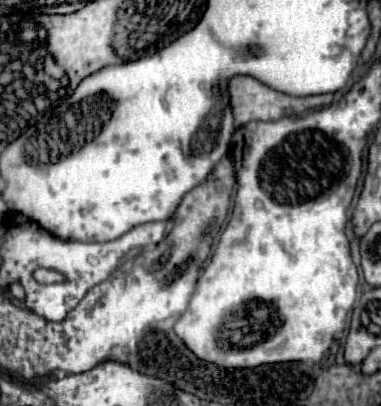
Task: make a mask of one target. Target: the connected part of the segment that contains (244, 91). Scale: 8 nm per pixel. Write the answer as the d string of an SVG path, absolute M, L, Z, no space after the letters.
M237 75L229 79L229 87L227 87L229 99L231 99L231 111L235 117L235 127L241 127L249 121L261 119L261 121L271 121L271 119L281 119L283 115L299 115L303 111L315 109L315 107L323 107L329 105L333 95L311 95L311 97L287 97L279 91L273 91L271 87L263 85L261 81L247 77L247 75Z

